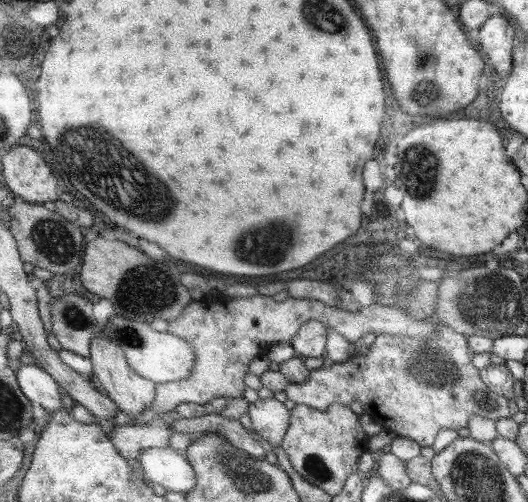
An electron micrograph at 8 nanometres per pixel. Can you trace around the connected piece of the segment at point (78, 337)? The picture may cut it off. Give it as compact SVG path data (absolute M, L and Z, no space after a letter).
M65 294L51 305L53 334L63 349L90 358L90 342L97 332L94 304L77 294Z

